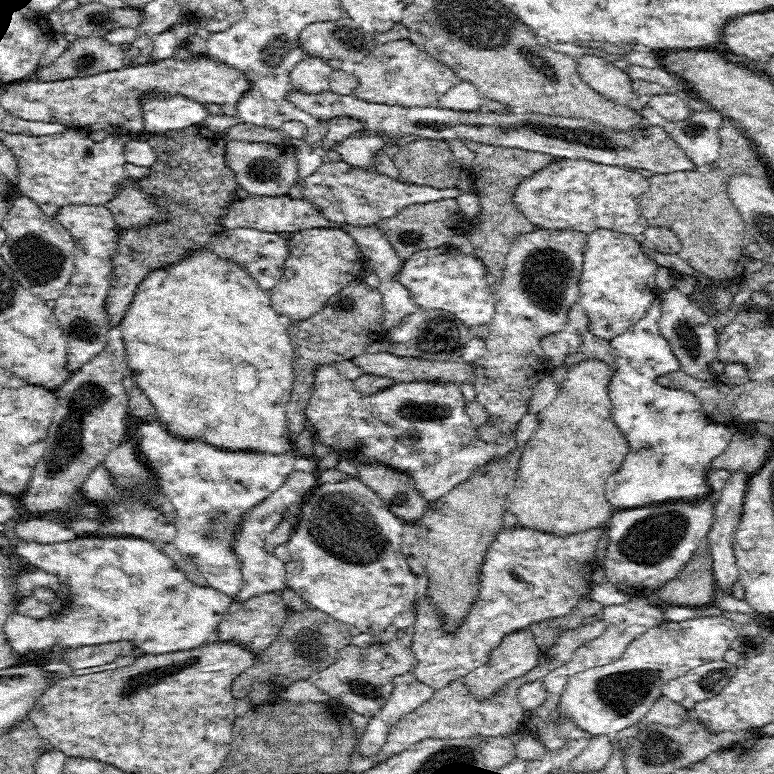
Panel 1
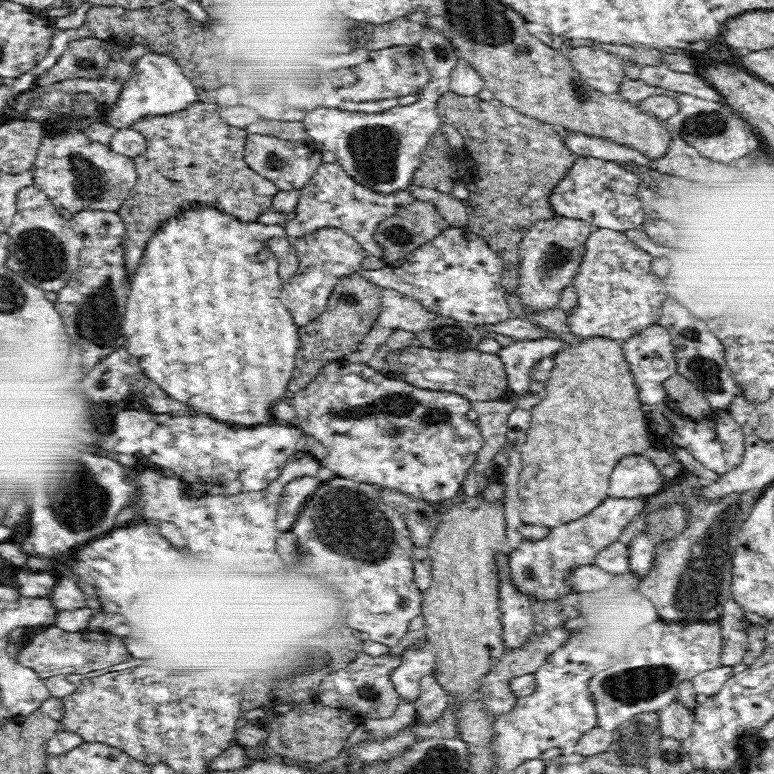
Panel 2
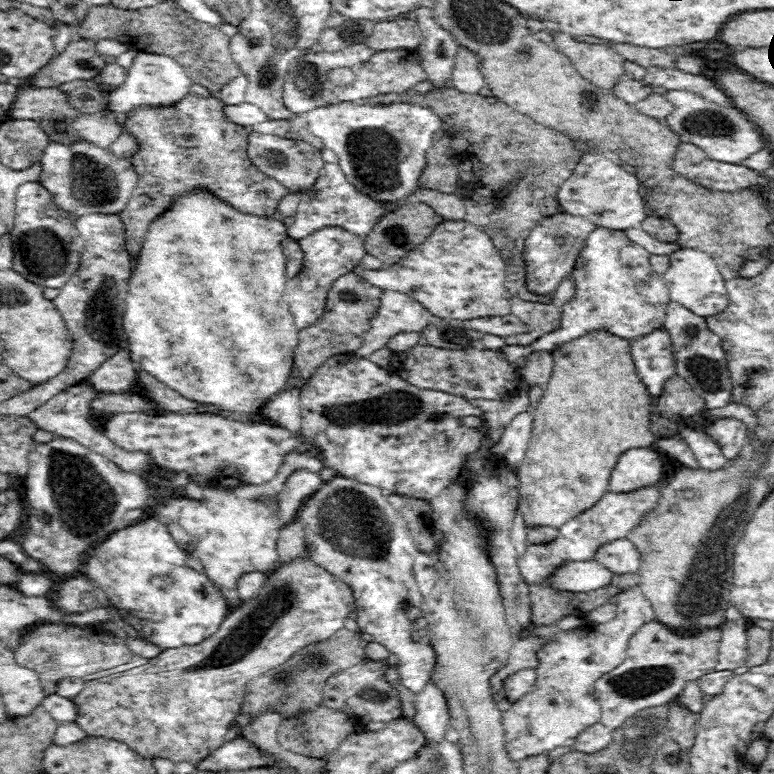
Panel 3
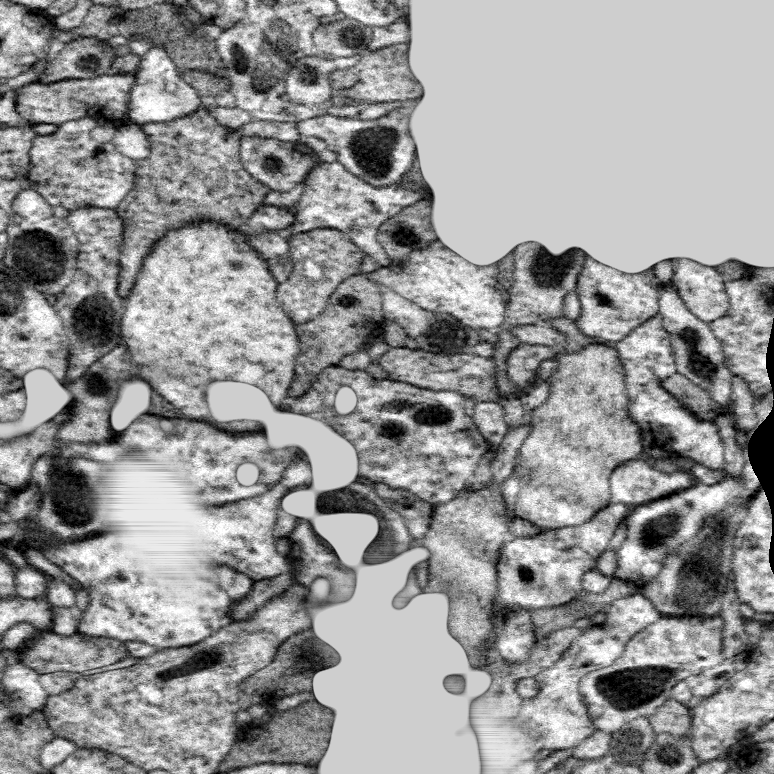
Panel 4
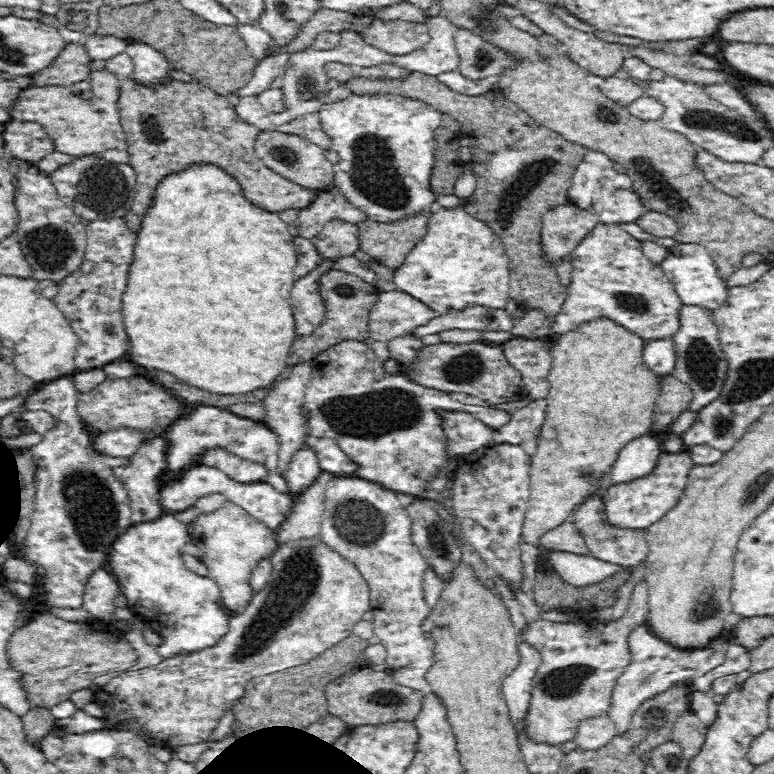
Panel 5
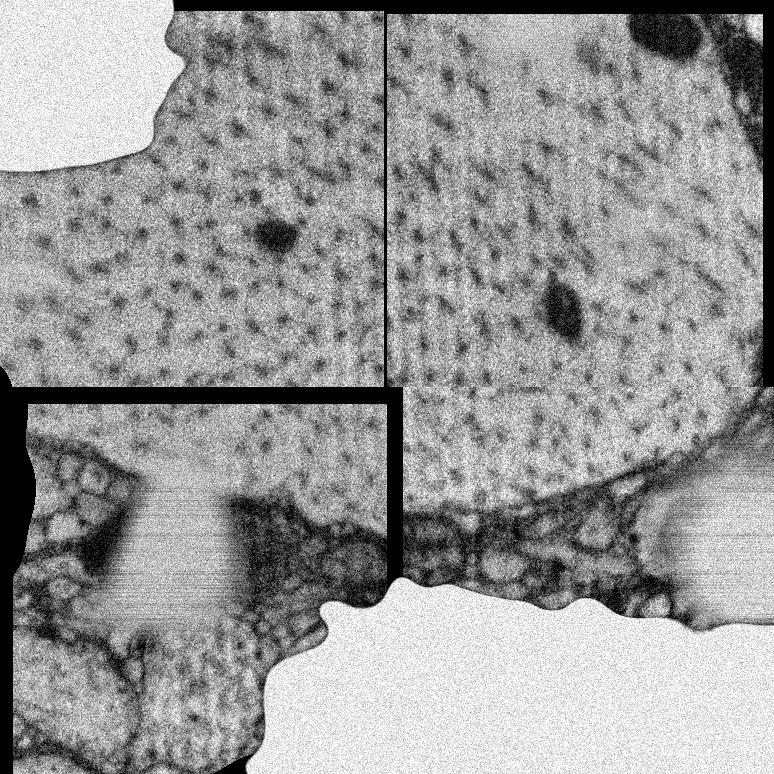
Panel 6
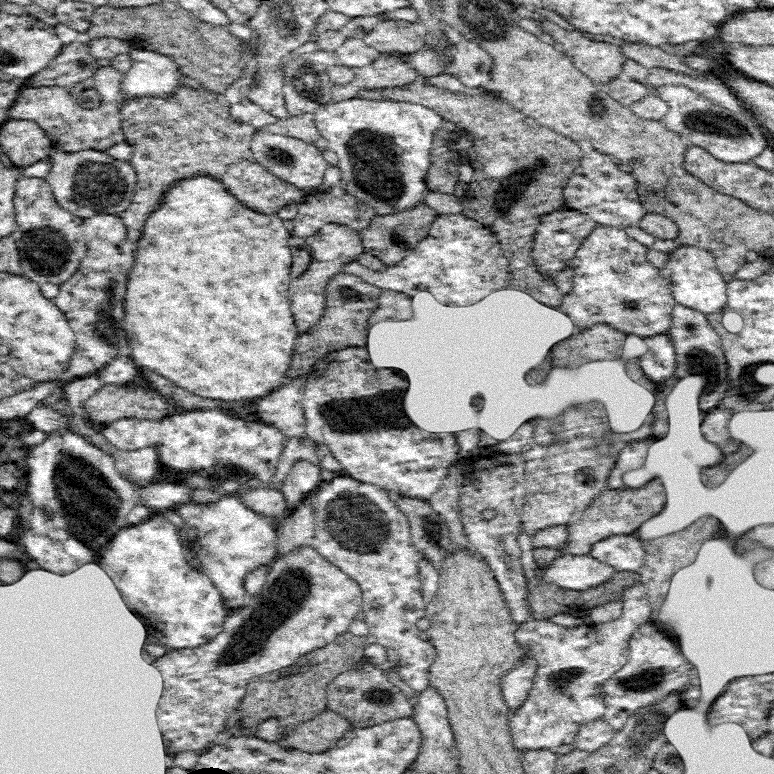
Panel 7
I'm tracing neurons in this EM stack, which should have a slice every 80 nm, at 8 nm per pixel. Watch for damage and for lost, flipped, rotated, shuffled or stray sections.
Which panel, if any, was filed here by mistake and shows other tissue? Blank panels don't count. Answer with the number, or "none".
6

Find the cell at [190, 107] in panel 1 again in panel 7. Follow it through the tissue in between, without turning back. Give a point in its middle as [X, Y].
[153, 75]

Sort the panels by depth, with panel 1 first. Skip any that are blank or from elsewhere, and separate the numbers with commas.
1, 4, 2, 3, 7, 5

